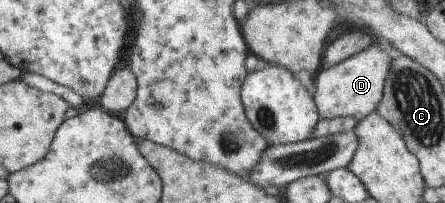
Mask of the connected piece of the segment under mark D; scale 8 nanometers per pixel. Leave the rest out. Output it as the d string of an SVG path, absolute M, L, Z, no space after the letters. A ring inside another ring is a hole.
M375 40L361 52L352 54L329 68L321 69L313 78L313 98L320 118L353 117L358 121L373 112L381 100L385 77L392 63L389 56L391 48L389 42Z

